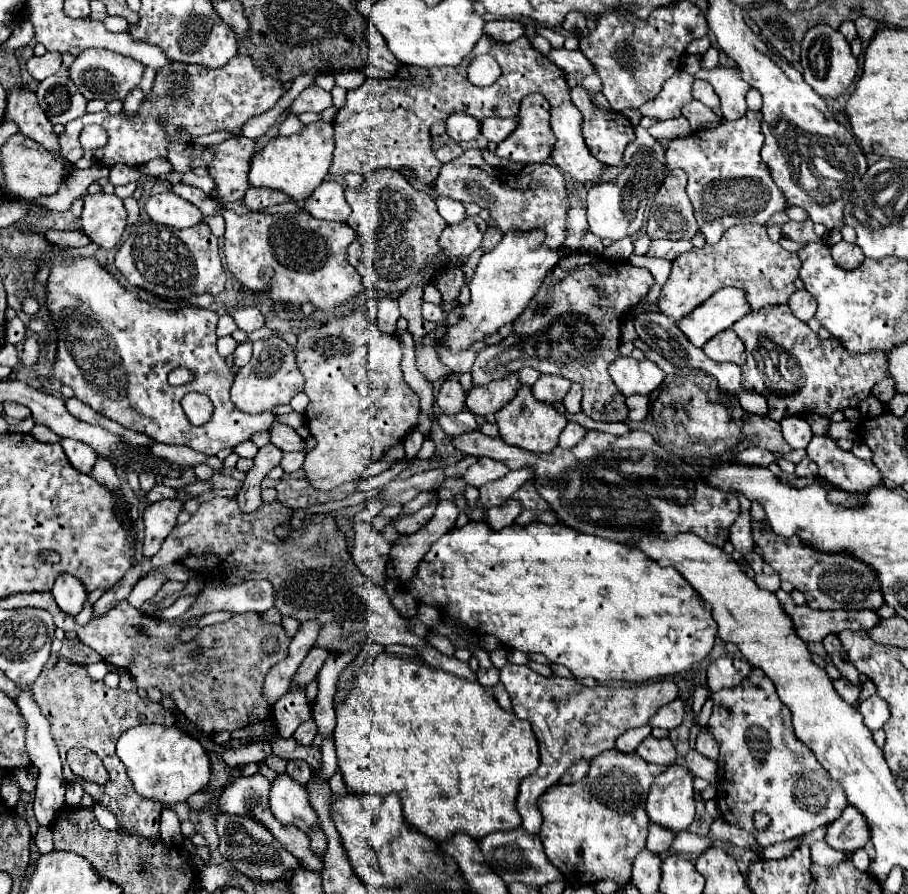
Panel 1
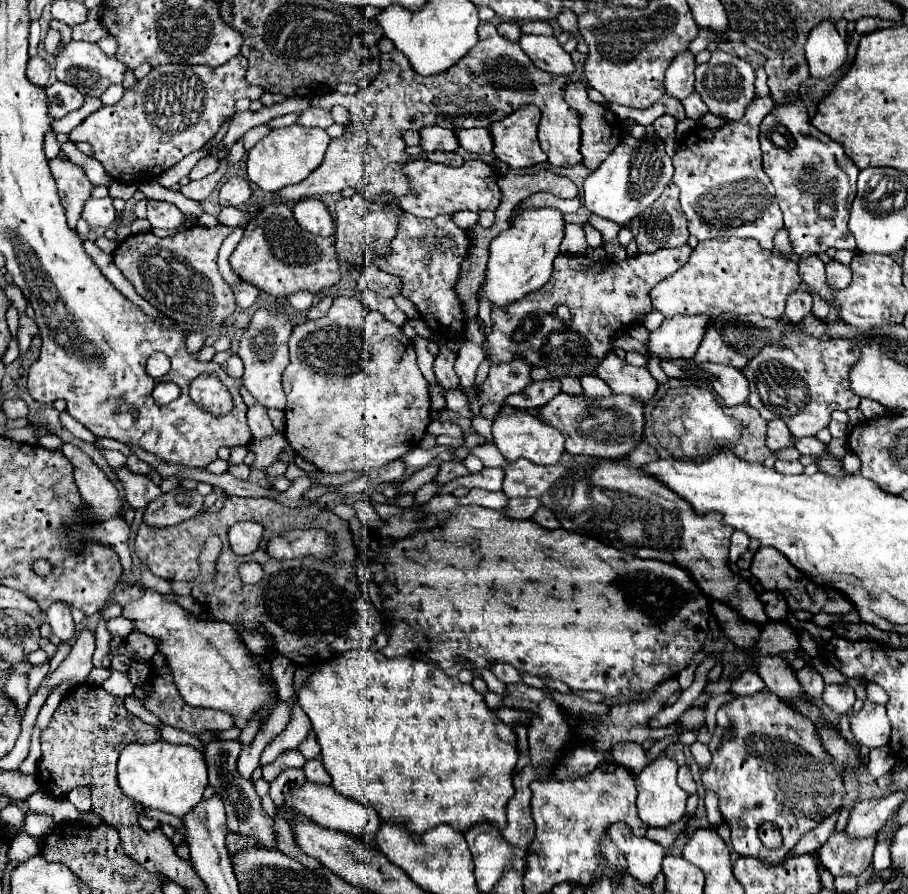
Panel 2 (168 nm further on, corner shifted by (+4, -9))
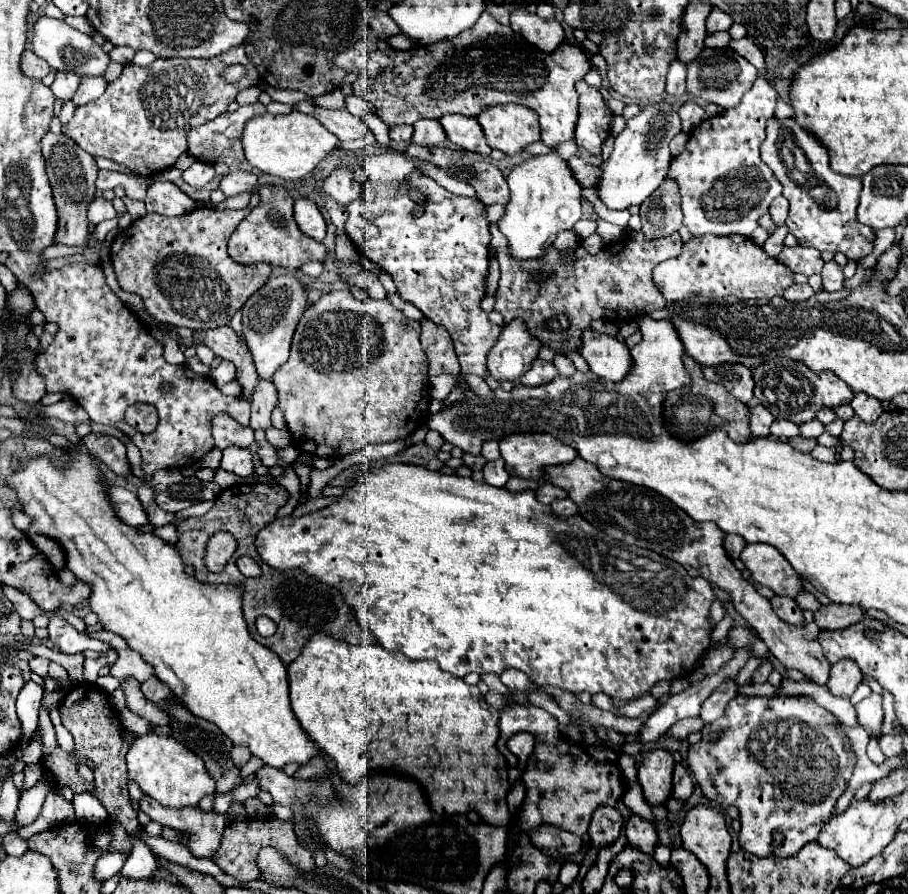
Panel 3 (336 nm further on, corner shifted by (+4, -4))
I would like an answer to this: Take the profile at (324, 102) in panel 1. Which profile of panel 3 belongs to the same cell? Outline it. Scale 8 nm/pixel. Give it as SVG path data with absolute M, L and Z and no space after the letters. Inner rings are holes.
M315 107L313 117L317 117L317 121L327 127L331 133L335 133L341 141L345 139L357 139L363 137L367 133L367 125L351 115L345 109L323 109L323 107Z

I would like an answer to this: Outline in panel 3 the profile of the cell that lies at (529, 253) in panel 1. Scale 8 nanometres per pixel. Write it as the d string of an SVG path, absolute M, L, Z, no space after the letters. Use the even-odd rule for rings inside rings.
M539 155L517 165L507 177L511 201L505 205L503 217L497 221L499 231L507 239L507 253L517 261L541 259L557 233L567 231L581 219L581 187L573 179L567 163L555 155Z

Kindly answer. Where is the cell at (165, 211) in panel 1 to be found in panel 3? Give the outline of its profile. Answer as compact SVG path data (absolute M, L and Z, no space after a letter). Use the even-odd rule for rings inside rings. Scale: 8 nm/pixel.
M155 181L147 191L145 205L149 213L159 213L165 217L185 215L197 207L191 197L187 197L179 187L169 181Z

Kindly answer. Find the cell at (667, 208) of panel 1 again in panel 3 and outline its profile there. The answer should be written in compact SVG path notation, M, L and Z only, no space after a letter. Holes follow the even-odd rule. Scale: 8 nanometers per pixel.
M665 179L661 187L641 203L641 233L645 239L661 239L681 229L683 213L681 213L681 197L679 187L673 179Z

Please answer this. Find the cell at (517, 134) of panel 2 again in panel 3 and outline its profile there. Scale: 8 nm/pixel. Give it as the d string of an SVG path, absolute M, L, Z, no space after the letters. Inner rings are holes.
M523 105L489 107L477 121L485 131L489 147L501 149L505 155L521 153L527 145L539 141L539 117Z

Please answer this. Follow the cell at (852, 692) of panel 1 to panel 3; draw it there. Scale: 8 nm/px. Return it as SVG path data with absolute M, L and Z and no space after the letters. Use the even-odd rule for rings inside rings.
M843 659L831 667L827 689L835 697L847 697L849 699L855 693L861 679L863 679L863 673L859 671L859 667L853 661Z

